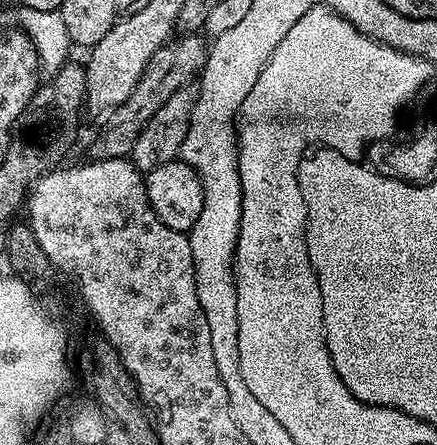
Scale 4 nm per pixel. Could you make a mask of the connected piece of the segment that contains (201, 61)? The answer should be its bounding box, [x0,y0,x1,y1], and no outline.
[92,32,209,159]

